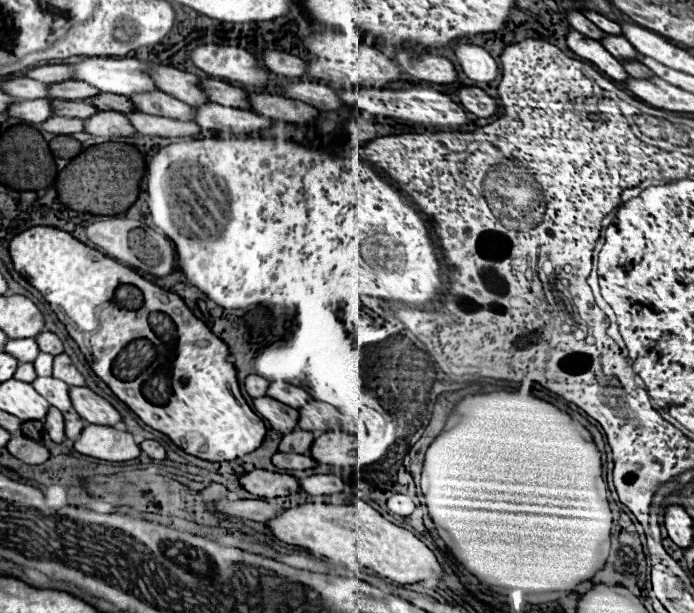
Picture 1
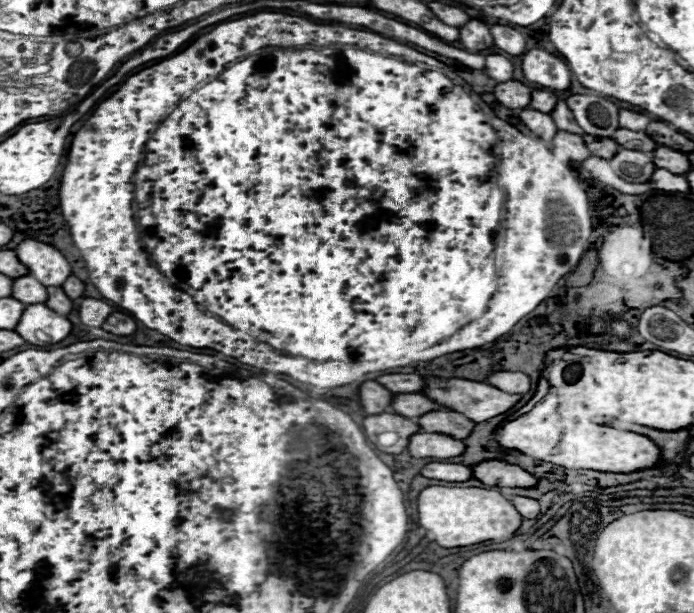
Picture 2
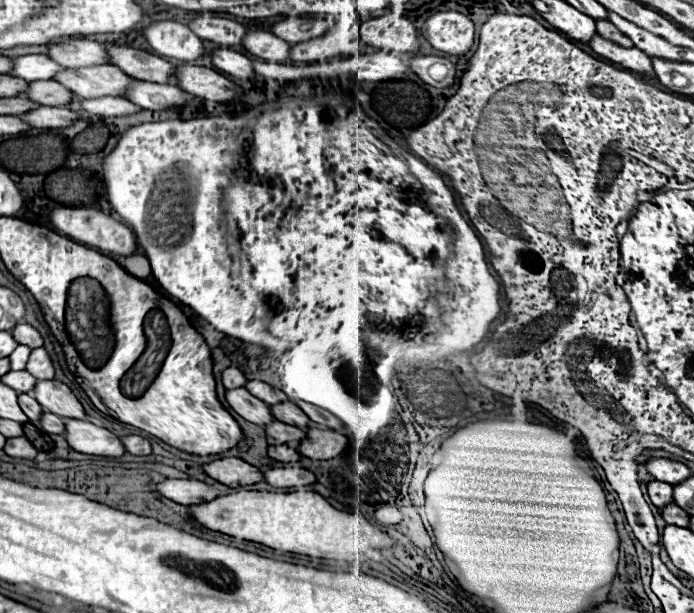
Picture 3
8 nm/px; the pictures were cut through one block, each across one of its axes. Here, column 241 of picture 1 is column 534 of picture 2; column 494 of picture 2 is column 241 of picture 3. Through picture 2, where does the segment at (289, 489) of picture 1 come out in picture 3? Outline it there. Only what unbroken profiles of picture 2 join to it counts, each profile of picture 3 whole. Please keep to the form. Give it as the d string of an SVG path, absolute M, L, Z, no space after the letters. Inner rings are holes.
M224 458L224 460L216 460L216 462L210 462L204 466L206 474L226 486L232 486L232 488L238 488L238 486L248 486L248 484L256 484L264 478L264 474L240 460L240 458Z

